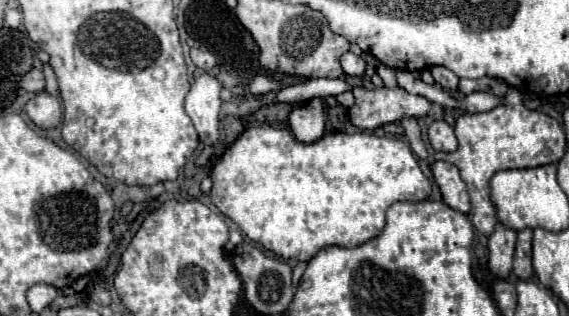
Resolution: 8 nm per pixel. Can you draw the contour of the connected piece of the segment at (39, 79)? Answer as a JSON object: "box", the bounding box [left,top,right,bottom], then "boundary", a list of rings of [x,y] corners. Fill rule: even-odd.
{"box":[21,69,45,93],"boundary":[[[31,69],[27,75],[21,77],[21,87],[27,89],[29,93],[39,93],[45,89],[45,77],[41,69]]]}

